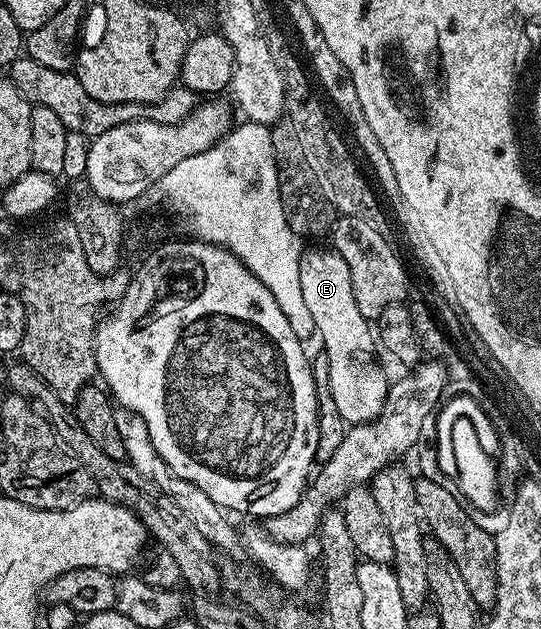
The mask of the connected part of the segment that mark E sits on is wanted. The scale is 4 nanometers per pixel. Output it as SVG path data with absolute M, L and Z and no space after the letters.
M333 247L304 248L299 254L298 270L305 307L309 315L313 315L316 334L323 343L330 393L338 413L349 425L374 421L384 406L391 381L379 363L379 349L372 324L358 310L345 259Z

